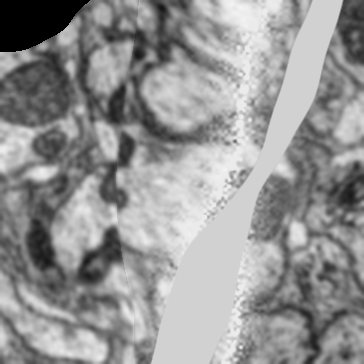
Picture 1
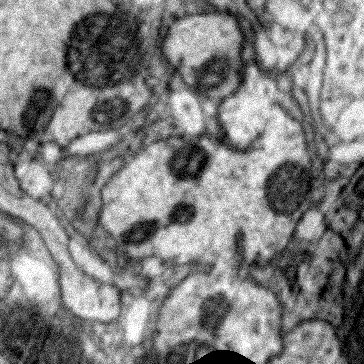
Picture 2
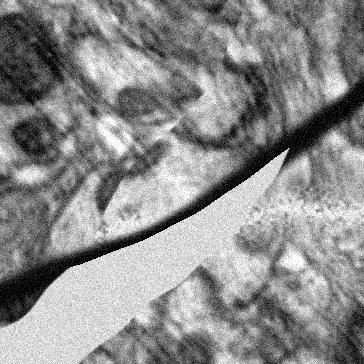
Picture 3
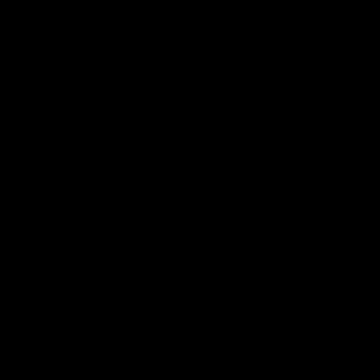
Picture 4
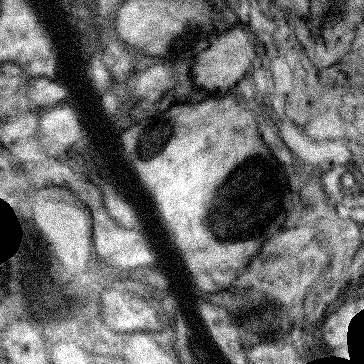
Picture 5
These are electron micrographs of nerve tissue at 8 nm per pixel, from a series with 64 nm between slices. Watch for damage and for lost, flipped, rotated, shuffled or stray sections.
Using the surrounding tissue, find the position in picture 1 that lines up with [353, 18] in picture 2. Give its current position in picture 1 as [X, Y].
[281, 34]

